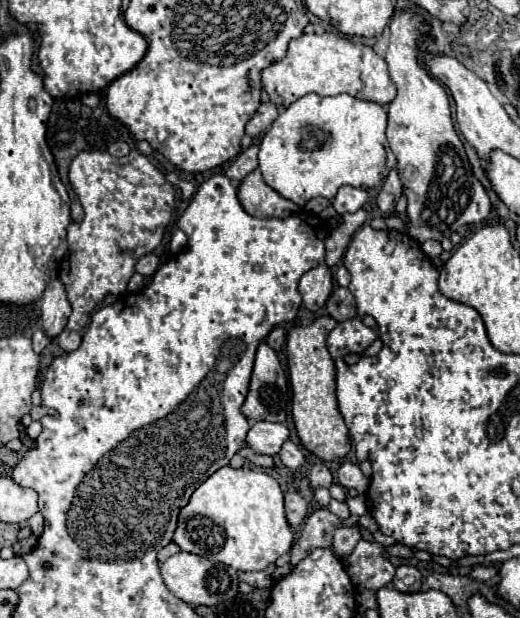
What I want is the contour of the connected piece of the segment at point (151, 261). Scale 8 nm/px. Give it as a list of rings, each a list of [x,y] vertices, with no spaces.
[[[149,253],[149,255],[145,255],[145,257],[141,257],[141,259],[137,261],[135,271],[137,271],[139,275],[153,275],[157,267],[159,267],[159,259],[157,259],[153,253]]]

